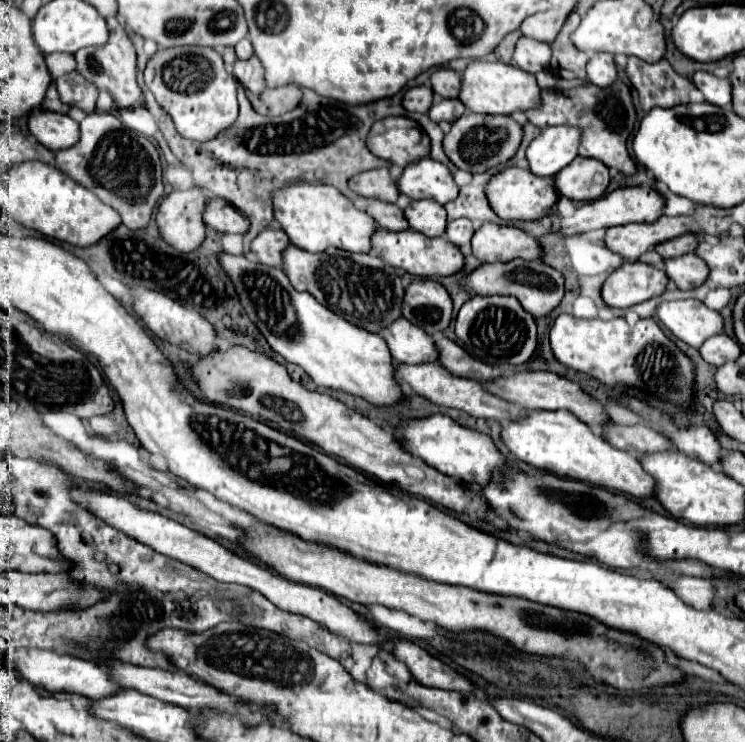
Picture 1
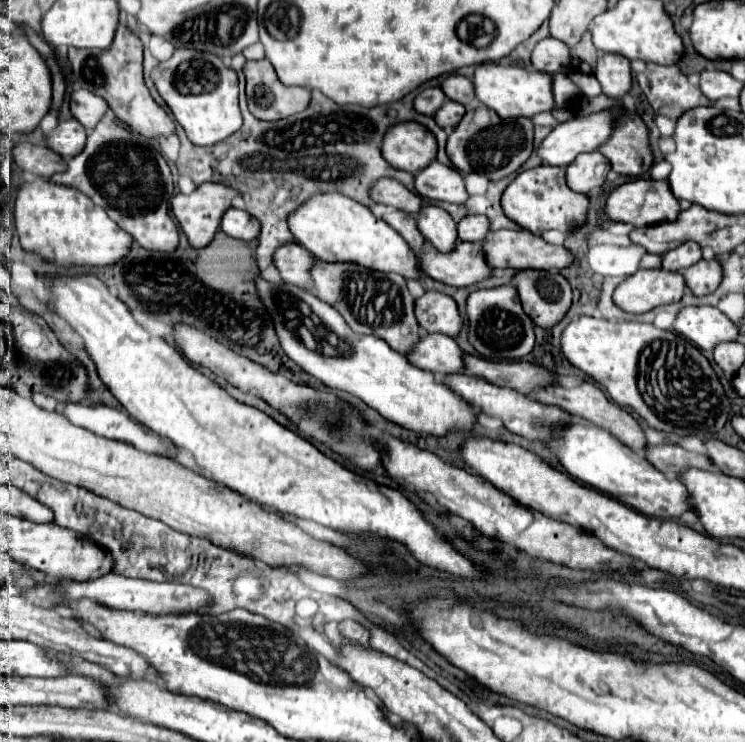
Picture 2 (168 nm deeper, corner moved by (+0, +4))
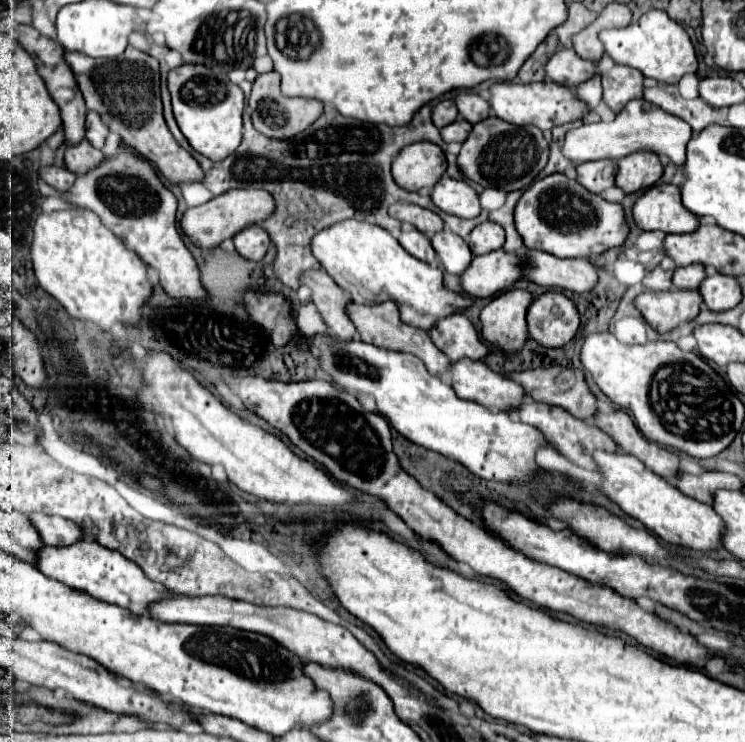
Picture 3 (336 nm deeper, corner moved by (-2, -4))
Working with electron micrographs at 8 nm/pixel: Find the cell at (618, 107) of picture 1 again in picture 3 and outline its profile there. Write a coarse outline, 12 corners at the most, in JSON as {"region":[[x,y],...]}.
{"region":[[638,152],[618,162],[616,186],[626,194],[662,176],[656,154]]}

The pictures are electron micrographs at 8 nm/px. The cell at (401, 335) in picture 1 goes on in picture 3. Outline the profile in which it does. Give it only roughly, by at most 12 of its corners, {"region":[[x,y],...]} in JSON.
{"region":[[484,362],[450,366],[460,398],[512,412],[524,390]]}

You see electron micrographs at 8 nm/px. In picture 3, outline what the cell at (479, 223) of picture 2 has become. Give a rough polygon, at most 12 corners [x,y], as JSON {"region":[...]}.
{"region":[[494,222],[478,224],[468,238],[474,256],[504,246],[504,230]]}

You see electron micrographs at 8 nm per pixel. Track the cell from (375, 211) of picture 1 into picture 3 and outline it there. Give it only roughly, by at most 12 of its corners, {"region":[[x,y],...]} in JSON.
{"region":[[414,228],[402,230],[404,250],[426,264],[438,262],[430,238]]}

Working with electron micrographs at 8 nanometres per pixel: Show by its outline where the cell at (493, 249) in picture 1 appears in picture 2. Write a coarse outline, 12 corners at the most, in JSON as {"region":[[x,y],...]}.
{"region":[[490,230],[492,268],[566,268],[572,254],[528,230]]}

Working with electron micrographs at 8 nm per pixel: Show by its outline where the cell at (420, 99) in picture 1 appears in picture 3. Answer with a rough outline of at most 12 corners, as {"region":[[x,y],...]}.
{"region":[[442,100],[432,110],[436,128],[456,122],[454,100]]}

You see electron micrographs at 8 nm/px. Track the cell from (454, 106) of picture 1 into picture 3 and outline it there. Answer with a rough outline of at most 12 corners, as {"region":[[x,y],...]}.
{"region":[[466,120],[442,128],[442,140],[464,142],[472,132]]}

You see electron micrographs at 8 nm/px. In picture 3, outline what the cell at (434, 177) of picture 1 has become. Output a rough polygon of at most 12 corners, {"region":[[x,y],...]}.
{"region":[[450,176],[432,190],[434,204],[458,218],[480,214],[478,192]]}

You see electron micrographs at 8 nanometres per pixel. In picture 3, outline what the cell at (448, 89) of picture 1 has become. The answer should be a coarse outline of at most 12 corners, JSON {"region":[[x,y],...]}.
{"region":[[472,92],[456,96],[458,112],[470,124],[490,116],[490,104]]}

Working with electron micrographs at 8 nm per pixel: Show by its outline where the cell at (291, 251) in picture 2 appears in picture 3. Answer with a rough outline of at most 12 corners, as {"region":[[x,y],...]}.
{"region":[[324,272],[304,274],[314,304],[330,334],[342,342],[356,338],[348,316],[352,304]]}

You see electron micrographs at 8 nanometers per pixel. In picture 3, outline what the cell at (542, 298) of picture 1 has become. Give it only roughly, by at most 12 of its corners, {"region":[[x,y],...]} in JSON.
{"region":[[562,292],[528,308],[528,332],[562,348],[576,336],[578,310]]}

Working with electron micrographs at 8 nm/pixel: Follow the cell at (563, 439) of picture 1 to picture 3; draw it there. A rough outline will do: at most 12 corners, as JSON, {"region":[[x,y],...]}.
{"region":[[594,452],[600,490],[662,542],[718,550],[712,506],[624,452]]}

